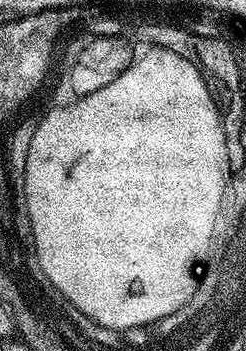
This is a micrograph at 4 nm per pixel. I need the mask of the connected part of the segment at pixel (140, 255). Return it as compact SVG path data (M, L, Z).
M153 53L150 57L146 57L146 61L134 64L134 69L125 72L125 76L121 79L112 79L112 83L108 87L104 87L101 91L92 91L94 97L90 97L90 101L81 101L78 105L74 105L74 109L61 108L60 110L50 110L44 115L36 133L32 138L31 146L28 150L27 169L23 177L23 191L21 196L24 200L24 206L27 211L30 225L28 228L29 236L33 239L32 250L39 257L40 267L43 268L44 275L86 316L90 316L98 324L102 324L106 328L126 330L132 328L140 328L142 326L151 325L156 321L164 319L166 316L172 315L178 308L184 307L192 298L193 291L196 288L196 282L192 275L192 266L195 264L197 257L205 250L205 244L208 240L208 223L213 222L214 208L218 201L218 196L222 194L222 169L226 165L226 157L222 153L222 133L218 133L219 119L214 117L214 109L210 109L210 97L206 97L206 89L202 89L202 72L199 66L195 64L189 57L183 57L182 54L171 55L170 53Z

